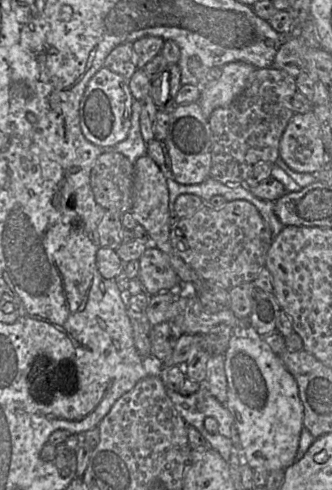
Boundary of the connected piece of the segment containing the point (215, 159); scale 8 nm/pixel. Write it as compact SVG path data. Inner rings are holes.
M271 66L252 72L243 92L229 105L216 108L208 118L212 142L210 176L237 186L245 183L255 164L274 164L280 158L282 135L295 114L292 100L296 92L296 79L283 70Z

